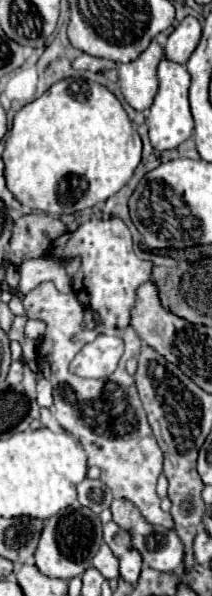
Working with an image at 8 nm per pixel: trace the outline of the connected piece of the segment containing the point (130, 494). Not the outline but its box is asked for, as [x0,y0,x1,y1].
[23,283,173,529]

